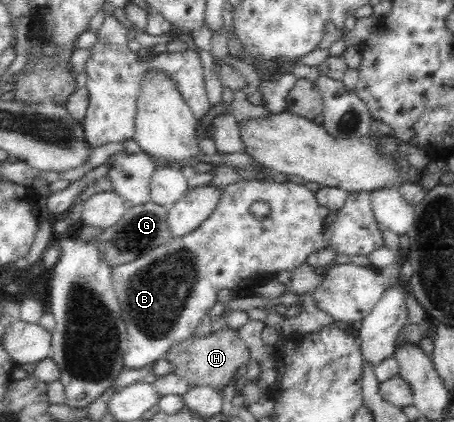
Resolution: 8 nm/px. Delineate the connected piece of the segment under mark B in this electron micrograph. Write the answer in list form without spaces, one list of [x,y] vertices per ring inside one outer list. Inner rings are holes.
[[[240,179],[237,183],[223,187],[218,206],[199,228],[185,236],[170,239],[137,260],[114,267],[112,283],[129,336],[123,355],[124,367],[140,369],[152,365],[165,358],[175,344],[192,337],[202,316],[215,306],[218,292],[223,289],[248,290],[274,278],[280,271],[291,273],[320,248],[332,247],[336,249],[336,253],[352,258],[357,255],[369,256],[385,244],[379,222],[372,212],[370,191],[349,193],[344,206],[339,210],[338,220],[330,225],[325,225],[325,219],[329,216],[328,209],[318,205],[314,194],[304,185],[291,181],[278,183]],[[258,201],[270,205],[268,216],[256,218],[252,215],[250,206]]]

